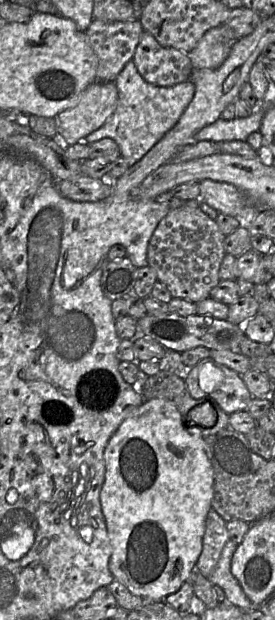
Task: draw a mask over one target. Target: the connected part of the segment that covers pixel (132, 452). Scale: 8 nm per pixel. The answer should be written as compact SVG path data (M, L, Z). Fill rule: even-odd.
M156 398L144 401L123 421L108 441L103 457L106 471L100 503L111 544L109 570L132 594L146 602L163 601L189 580L202 552L207 515L214 496L210 448L199 426L184 422L173 402ZM178 560L183 567L176 573Z

